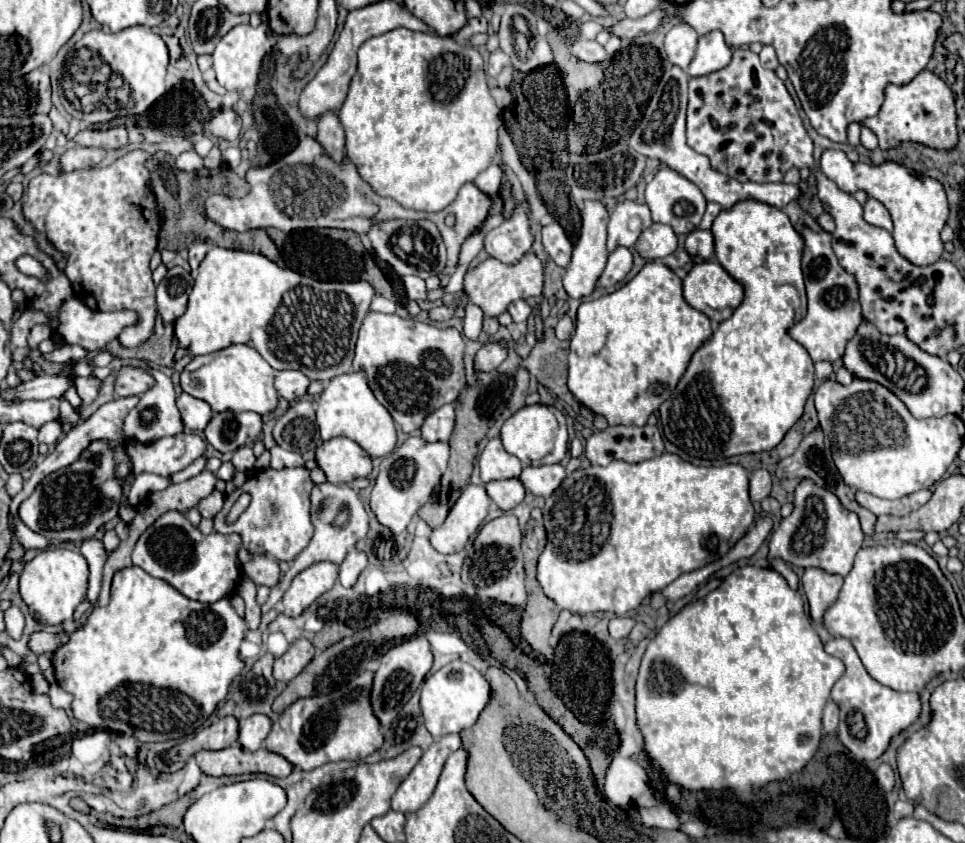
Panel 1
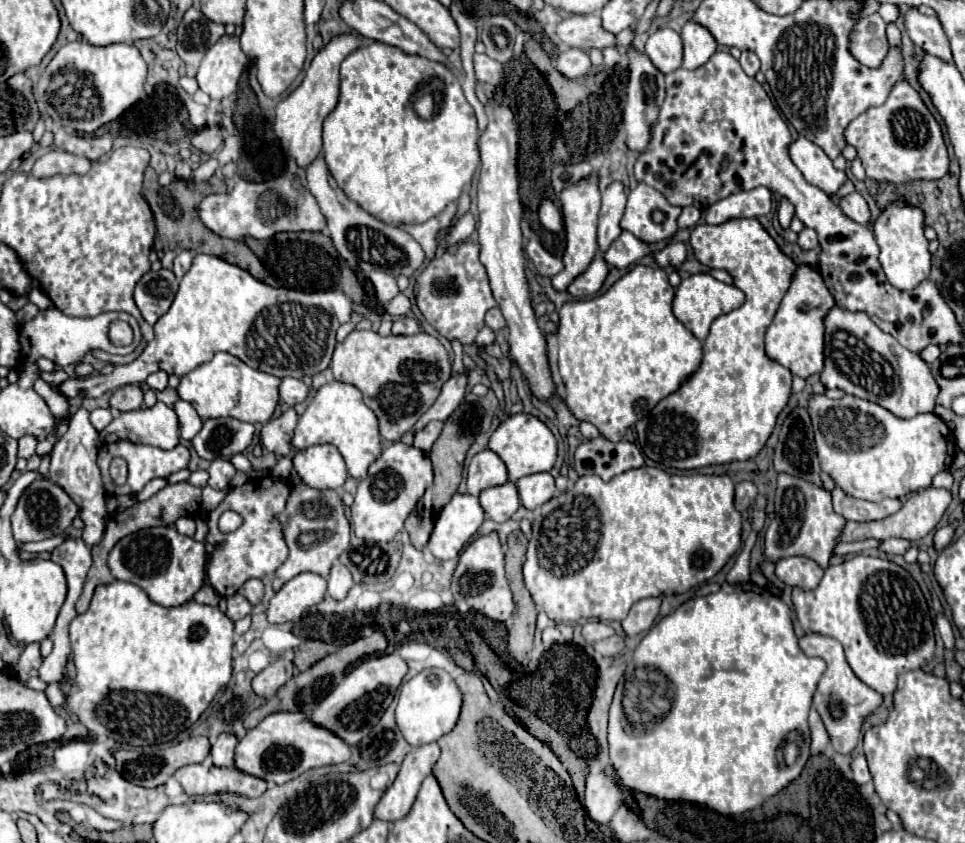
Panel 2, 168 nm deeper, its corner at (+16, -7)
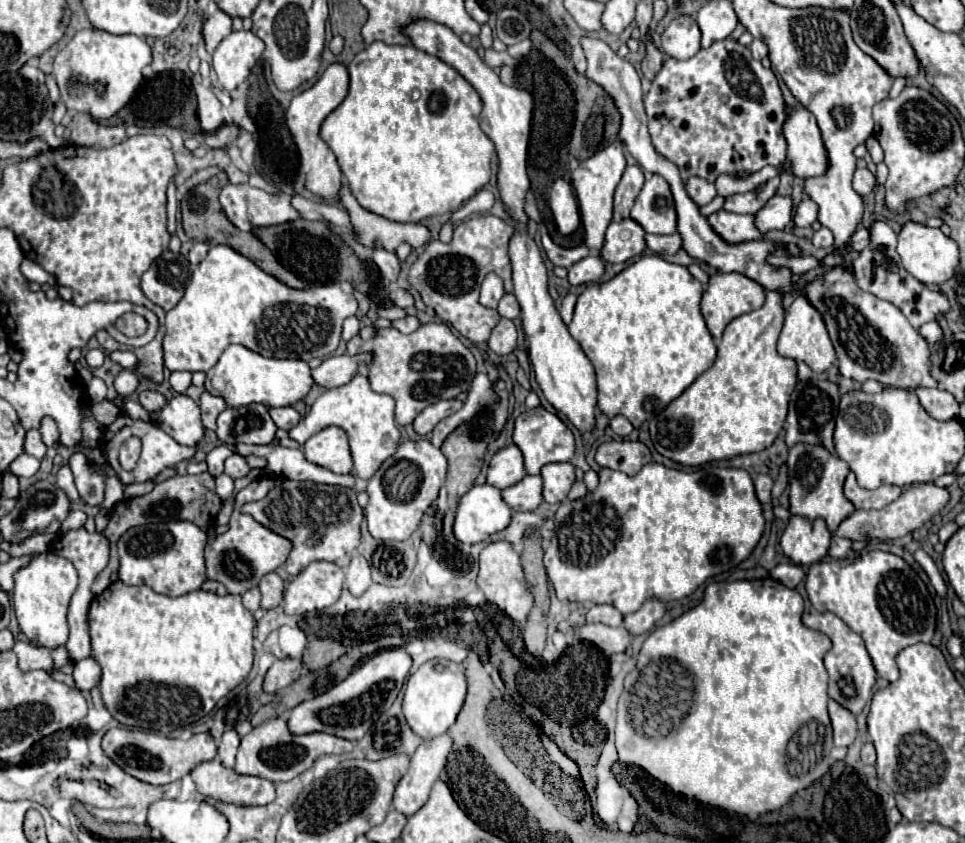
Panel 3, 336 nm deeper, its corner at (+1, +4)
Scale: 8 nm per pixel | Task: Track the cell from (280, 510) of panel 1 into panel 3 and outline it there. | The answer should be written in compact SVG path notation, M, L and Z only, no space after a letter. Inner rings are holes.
M257 478L247 488L243 488L237 494L237 502L235 502L235 510L233 510L233 516L229 522L229 530L225 534L217 534L209 542L211 550L205 548L207 578L221 582L229 594L245 594L247 590L255 588L265 574L273 572L289 556L291 544L287 544L287 540L283 540L283 536L275 536L273 532L267 532L267 528L263 528L261 524L255 524L255 520L251 520L249 514L241 512L243 504L253 502L253 500L261 500L279 482L281 480L273 480L273 478Z

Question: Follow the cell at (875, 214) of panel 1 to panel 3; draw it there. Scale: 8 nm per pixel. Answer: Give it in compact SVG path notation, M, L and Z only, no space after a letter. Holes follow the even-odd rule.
M857 168L855 174L853 174L853 188L855 188L855 192L861 194L861 196L873 194L875 176L873 176L867 168Z

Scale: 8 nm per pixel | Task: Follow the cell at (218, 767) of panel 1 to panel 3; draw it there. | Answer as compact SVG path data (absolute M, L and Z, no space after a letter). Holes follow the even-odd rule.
M219 760L199 764L191 778L197 792L217 802L235 806L265 806L275 800L275 784L257 776L239 776L233 768L223 768Z

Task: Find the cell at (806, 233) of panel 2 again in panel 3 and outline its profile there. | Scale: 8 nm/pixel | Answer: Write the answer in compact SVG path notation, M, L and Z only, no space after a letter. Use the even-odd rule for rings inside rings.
M825 226L821 230L817 230L815 236L813 236L813 244L817 248L831 248L833 246L833 234L831 234L831 230L825 228Z

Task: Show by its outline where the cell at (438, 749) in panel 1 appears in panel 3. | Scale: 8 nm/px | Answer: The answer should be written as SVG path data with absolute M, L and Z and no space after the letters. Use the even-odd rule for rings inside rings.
M441 734L433 740L423 742L415 750L415 754L411 756L411 766L407 774L399 780L393 796L393 806L397 812L411 816L427 802L433 784L439 780L441 770L445 768L451 744L451 736Z

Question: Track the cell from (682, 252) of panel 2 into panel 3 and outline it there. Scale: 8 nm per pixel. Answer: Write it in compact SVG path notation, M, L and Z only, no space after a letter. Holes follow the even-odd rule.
M645 234L645 242L647 248L655 254L667 254L673 256L679 248L681 248L681 240L679 234L669 234L669 236L657 236L657 234Z

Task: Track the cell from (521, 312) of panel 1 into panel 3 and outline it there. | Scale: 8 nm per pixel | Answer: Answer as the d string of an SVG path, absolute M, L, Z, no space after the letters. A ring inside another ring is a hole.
M505 294L505 296L501 298L497 310L499 310L499 314L501 314L503 318L509 318L509 320L515 320L515 318L519 316L519 312L521 312L519 302L517 302L517 298L515 298L513 294Z

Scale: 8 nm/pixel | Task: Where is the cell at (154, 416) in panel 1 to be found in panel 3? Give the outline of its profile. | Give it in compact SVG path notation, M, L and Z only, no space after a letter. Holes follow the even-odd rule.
M179 394L171 398L161 410L157 424L179 444L197 446L203 440L205 428L201 424L201 410L189 396Z

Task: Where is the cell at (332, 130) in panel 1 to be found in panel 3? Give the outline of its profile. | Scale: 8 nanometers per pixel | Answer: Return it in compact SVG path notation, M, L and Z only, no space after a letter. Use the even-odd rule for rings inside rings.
M349 186L341 188L341 202L351 216L351 222L357 230L357 240L365 246L381 246L385 250L395 252L401 242L407 242L413 248L421 248L429 242L429 230L421 224L399 224L391 222L383 216L375 216L359 206L359 202L351 196Z

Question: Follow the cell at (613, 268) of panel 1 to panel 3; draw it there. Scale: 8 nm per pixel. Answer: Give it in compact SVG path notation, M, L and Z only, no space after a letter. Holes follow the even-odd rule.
M591 252L587 258L575 262L567 270L567 280L569 280L569 284L579 286L579 284L587 284L587 282L599 280L603 276L603 272L605 272L603 260L599 260L597 252Z

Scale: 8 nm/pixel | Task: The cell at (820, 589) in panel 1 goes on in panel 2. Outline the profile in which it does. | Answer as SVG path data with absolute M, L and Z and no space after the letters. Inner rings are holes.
M792 557L792 559L782 559L780 563L776 563L776 577L790 587L812 591L820 585L824 571L810 559Z

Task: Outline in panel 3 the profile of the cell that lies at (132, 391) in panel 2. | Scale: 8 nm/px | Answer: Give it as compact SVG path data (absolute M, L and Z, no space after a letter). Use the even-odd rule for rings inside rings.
M145 390L145 392L141 392L139 394L139 402L141 402L141 406L145 408L145 410L149 410L149 412L159 412L163 406L165 406L165 396L161 394L161 392L157 392L157 390Z

